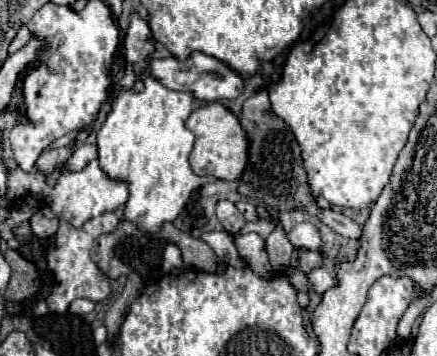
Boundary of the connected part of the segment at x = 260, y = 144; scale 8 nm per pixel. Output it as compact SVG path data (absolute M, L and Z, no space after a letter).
M260 90L252 98L244 102L244 110L240 114L240 122L250 134L250 152L248 152L248 168L244 176L240 178L238 192L250 198L258 198L266 206L282 212L290 208L300 208L306 210L312 216L322 218L324 224L328 224L332 230L346 238L360 238L362 236L362 226L354 222L352 218L344 216L342 212L332 212L332 210L322 210L314 204L314 198L310 196L308 184L306 184L306 172L304 164L300 158L300 148L294 140L294 134L290 128L284 124L282 118L272 114L270 102L268 102L268 92Z

